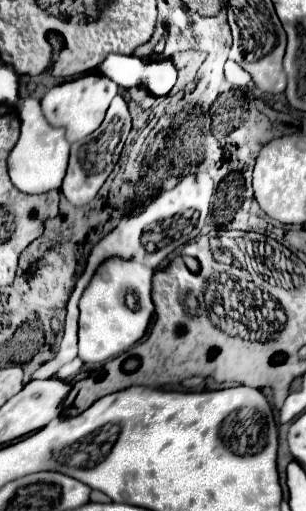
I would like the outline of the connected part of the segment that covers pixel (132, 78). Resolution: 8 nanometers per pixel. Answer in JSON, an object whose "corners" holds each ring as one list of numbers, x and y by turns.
{"corners":[[111,53,99,65,99,71,123,89,143,87,151,95,167,95,177,81,177,69,171,59,143,61,133,55]]}

